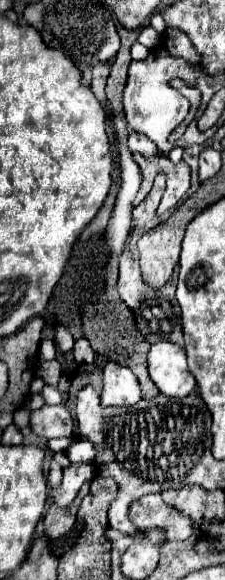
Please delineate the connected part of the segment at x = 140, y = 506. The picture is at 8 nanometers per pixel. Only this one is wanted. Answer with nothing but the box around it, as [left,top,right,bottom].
[129,493,195,541]

